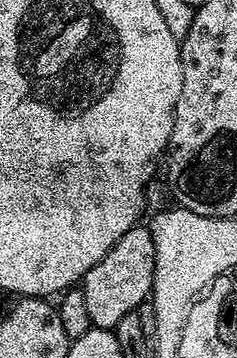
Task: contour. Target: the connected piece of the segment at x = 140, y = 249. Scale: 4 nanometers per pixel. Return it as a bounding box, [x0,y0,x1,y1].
[82,226,154,330]

